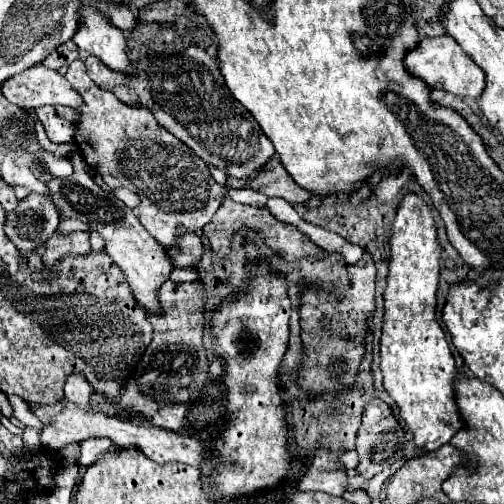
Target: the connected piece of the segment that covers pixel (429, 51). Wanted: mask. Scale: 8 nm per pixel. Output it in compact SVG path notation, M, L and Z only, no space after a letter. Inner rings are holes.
M452 36L424 38L414 50L406 54L404 62L410 74L424 78L430 88L442 88L462 98L480 98L480 94L484 92L484 72L478 70L476 62L472 62L468 54L464 54L460 44Z

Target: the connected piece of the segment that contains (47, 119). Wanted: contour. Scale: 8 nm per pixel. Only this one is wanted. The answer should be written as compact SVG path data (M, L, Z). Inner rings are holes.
M52 106L36 108L36 116L44 124L50 142L54 142L54 144L74 144L74 128L76 126L72 122L66 122L64 118L60 118Z

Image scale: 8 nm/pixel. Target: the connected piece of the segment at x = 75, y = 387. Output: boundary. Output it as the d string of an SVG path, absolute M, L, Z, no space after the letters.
M70 374L68 382L64 386L64 394L66 400L70 400L72 404L80 406L84 412L94 412L92 404L90 404L90 396L92 396L92 388L90 384L84 380L82 374Z

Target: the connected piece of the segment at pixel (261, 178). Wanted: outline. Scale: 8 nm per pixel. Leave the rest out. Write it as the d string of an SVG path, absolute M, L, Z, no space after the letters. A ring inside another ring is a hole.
M274 154L254 176L250 178L226 178L226 188L250 188L250 190L258 190L264 196L272 198L284 198L288 204L302 204L310 198L310 192L306 192L304 188L300 188L292 176L284 170L284 166L280 164L280 158Z

